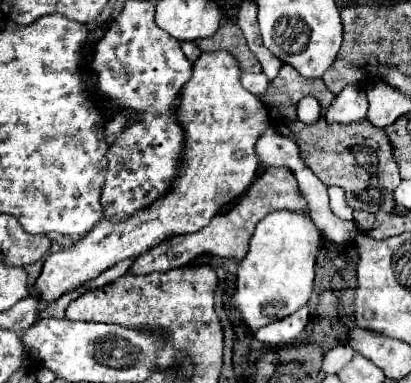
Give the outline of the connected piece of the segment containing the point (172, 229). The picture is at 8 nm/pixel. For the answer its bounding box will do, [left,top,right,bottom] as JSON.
[34,51,268,305]

